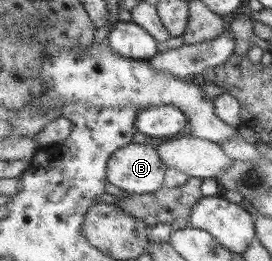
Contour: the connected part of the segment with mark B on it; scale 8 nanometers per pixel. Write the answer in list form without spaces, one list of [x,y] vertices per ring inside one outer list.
[[[132,143],[119,149],[110,159],[110,183],[129,194],[150,194],[166,186],[169,171],[159,147]]]

